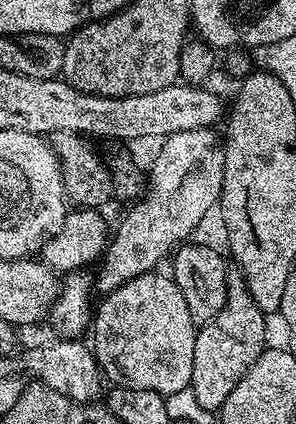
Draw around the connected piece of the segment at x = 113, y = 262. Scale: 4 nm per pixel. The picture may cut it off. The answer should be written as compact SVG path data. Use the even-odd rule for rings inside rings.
M201 127L200 129L188 129L187 131L181 131L180 133L172 133L171 135L167 135L165 139L161 140L159 147L162 148L159 149L158 156L155 157L154 164L151 165L150 171L148 167L148 190L145 194L143 194L141 199L137 200L137 202L135 202L133 206L127 210L131 211L119 221L118 228L116 228L115 231L113 228L112 234L109 236L105 252L100 259L102 268L99 269L98 275L96 274L96 287L99 292L102 291L102 293L109 293L115 291L116 289L120 289L120 285L124 285L130 281L132 277L140 277L141 275L151 274L151 272L157 268L154 266L156 266L166 254L167 258L167 256L169 256L171 252L179 246L179 244L191 238L193 230L196 229L196 225L199 224L201 218L204 216L204 213L207 213L208 209L212 209L219 204L222 197L222 182L224 181L224 153L226 152L226 149L223 140L219 138L219 136L217 139L217 137L213 135L214 133L215 132L209 127Z

